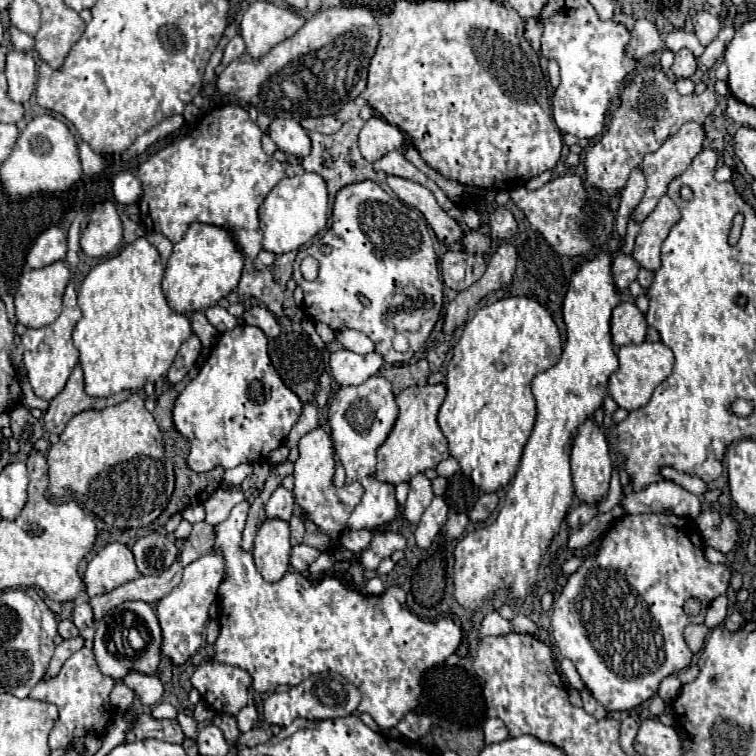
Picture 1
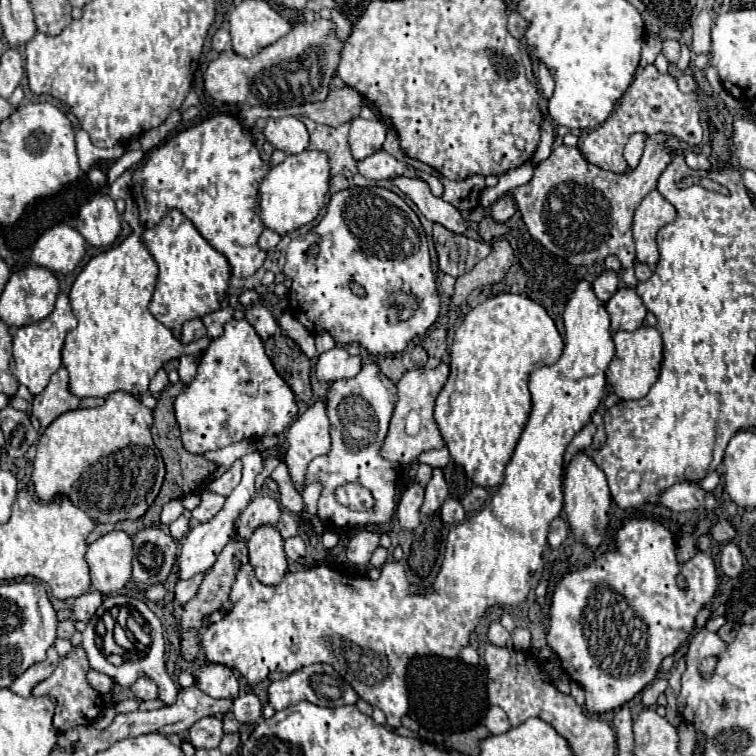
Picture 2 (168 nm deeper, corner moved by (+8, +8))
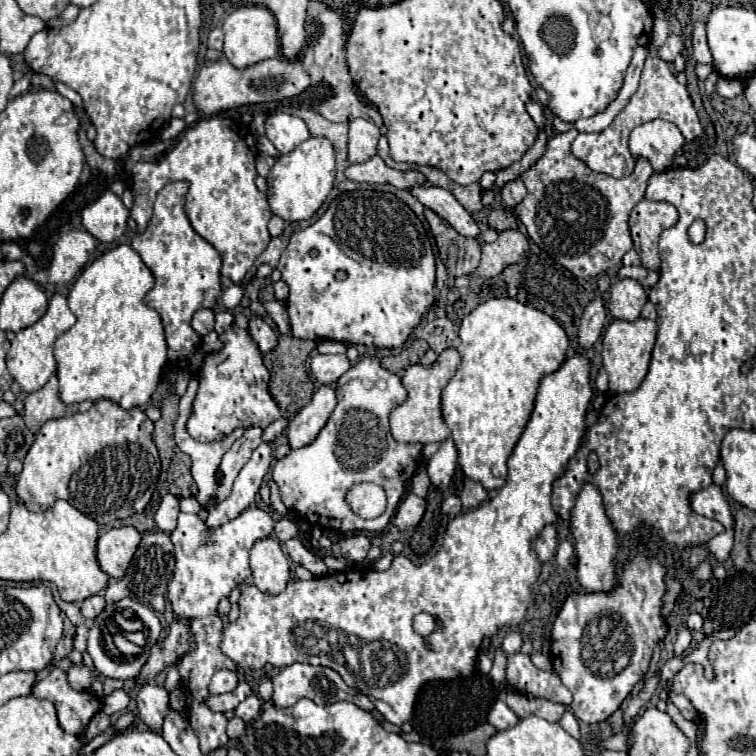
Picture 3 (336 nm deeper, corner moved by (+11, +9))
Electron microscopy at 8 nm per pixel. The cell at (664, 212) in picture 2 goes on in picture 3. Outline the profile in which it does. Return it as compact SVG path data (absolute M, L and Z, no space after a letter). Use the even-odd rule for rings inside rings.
M642 198L630 214L630 232L634 249L638 252L642 266L648 270L660 268L658 236L664 228L676 224L678 212L668 202L654 202Z

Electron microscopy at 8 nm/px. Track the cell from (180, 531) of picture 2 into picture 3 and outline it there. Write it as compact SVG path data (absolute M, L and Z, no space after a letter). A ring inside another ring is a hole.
M250 506L246 508L236 520L216 528L208 530L204 522L196 514L178 514L178 526L170 534L174 542L174 578L168 584L168 600L172 604L172 610L176 616L190 620L190 626L194 630L196 638L196 652L184 656L178 662L178 672L182 676L182 686L192 694L194 704L188 712L188 722L192 730L196 732L200 740L200 750L204 754L226 746L226 716L220 712L212 712L202 702L208 698L208 682L214 676L214 672L222 668L236 670L236 662L232 662L228 656L220 652L220 636L222 636L222 620L216 612L216 606L220 598L228 596L240 582L244 582L250 576L250 564L248 564L248 552L252 544L258 538L270 536L274 530L272 516L258 508Z

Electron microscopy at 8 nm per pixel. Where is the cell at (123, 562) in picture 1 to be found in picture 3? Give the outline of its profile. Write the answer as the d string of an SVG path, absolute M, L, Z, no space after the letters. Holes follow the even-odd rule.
M110 528L100 534L96 546L96 558L100 570L108 578L120 580L140 544L140 532L136 528Z

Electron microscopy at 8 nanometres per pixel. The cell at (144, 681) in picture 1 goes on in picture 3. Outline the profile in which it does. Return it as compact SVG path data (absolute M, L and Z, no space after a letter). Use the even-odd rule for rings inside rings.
M146 682L136 692L136 704L138 704L138 716L144 724L148 724L154 732L162 728L162 720L170 708L168 692L152 682Z

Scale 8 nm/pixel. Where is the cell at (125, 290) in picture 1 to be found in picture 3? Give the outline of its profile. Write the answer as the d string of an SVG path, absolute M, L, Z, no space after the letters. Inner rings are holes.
M120 244L104 252L100 258L96 258L90 266L84 268L68 294L68 306L76 316L76 324L54 344L54 356L58 362L56 376L60 380L60 400L64 400L64 404L80 404L84 400L96 402L100 398L108 398L118 402L122 408L134 408L150 400L154 388L160 382L160 372L168 362L168 348L160 314L144 304L144 296L152 288L152 272L142 262L140 254L128 244Z

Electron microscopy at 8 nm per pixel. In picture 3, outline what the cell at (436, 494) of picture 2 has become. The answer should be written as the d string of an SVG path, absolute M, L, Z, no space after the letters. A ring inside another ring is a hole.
M452 438L440 444L440 450L428 460L428 478L432 486L440 492L444 492L454 476L456 468L456 448L452 444Z

